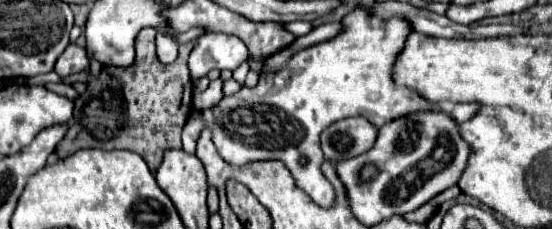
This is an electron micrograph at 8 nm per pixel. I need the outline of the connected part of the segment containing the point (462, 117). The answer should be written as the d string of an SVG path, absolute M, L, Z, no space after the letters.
M469 102L469 104L455 104L455 108L453 108L453 118L461 124L461 122L465 122L465 120L471 120L473 118L473 114L477 114L479 112L479 108L481 108L481 104L479 102Z

